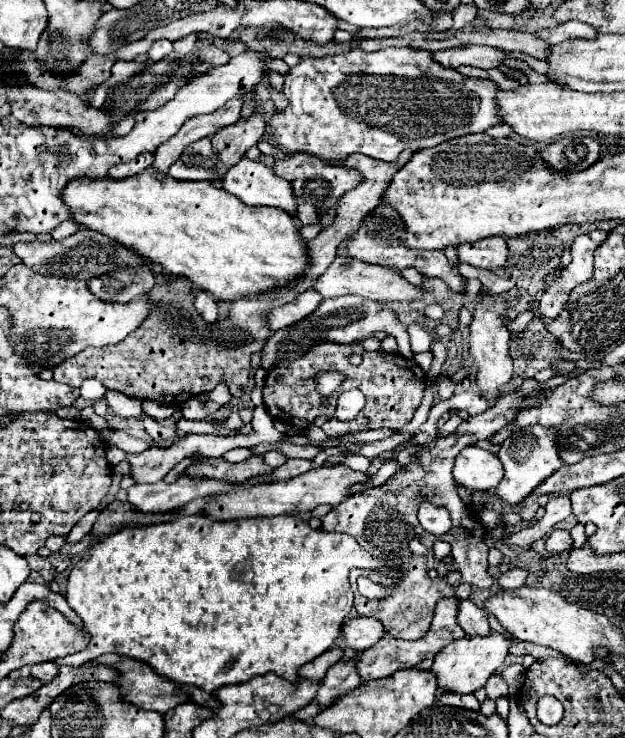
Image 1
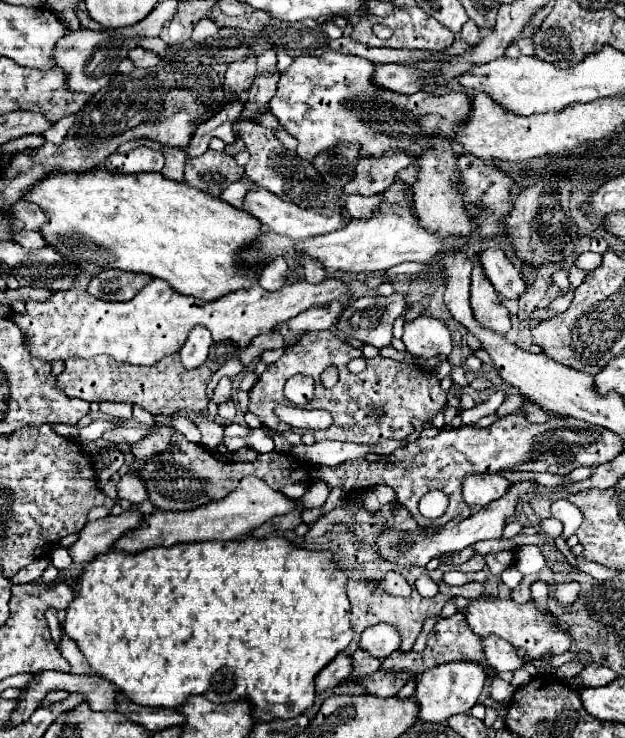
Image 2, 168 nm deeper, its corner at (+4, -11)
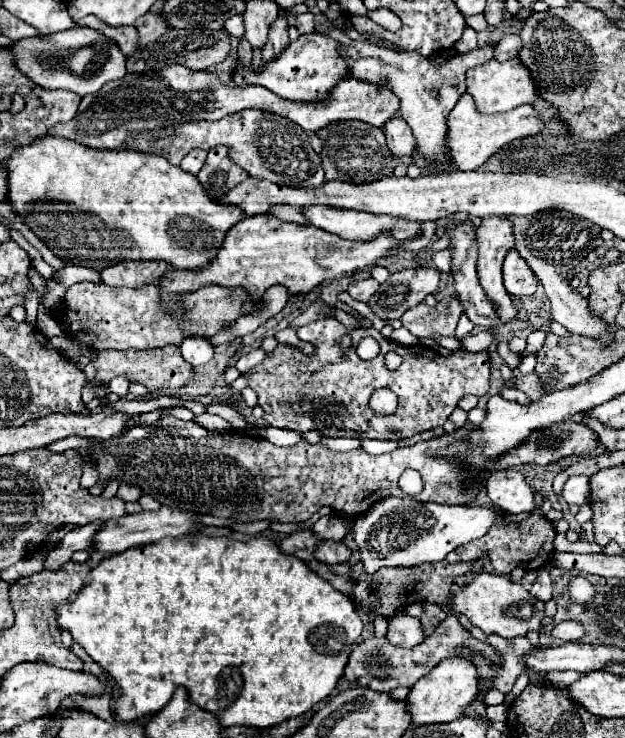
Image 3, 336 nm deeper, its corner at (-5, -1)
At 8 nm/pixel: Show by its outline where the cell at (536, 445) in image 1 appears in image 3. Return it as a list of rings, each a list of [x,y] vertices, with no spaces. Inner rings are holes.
[[[389,496],[375,502],[355,522],[355,542],[361,550],[361,562],[367,572],[383,566],[417,566],[423,562],[441,562],[451,550],[489,532],[499,510],[491,506],[441,506],[421,504],[409,496]]]

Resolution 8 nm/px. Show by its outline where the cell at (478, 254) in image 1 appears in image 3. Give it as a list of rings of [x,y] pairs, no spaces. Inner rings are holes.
[[[515,248],[509,250],[505,256],[503,284],[505,284],[505,290],[515,298],[533,294],[537,290],[537,284],[539,284],[537,276],[529,270],[529,266],[525,266],[525,260],[519,256]]]

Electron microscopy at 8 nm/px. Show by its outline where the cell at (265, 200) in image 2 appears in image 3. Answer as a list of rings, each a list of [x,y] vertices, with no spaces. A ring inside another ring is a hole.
[[[307,206],[303,208],[303,216],[309,224],[347,240],[369,240],[383,230],[391,232],[397,240],[415,238],[417,234],[421,234],[417,222],[405,222],[399,218],[389,218],[385,214],[377,216],[357,210],[341,210],[333,206]]]

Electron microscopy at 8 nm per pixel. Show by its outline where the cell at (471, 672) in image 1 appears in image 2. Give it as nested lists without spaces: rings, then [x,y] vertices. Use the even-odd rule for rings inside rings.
[[[450,662],[430,668],[416,682],[414,700],[420,706],[418,722],[446,722],[448,716],[468,712],[478,702],[484,682],[486,682],[486,674],[474,662]]]

